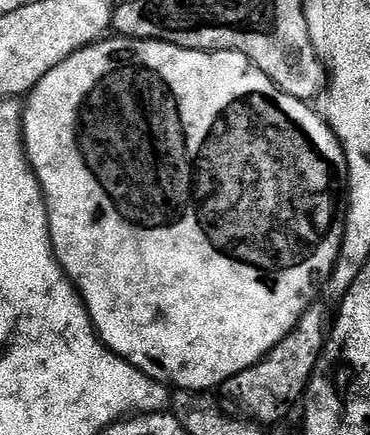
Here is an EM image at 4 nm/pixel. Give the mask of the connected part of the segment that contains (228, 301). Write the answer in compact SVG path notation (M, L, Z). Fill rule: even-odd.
M104 37L98 43L90 43L88 47L82 47L68 55L26 96L25 106L21 111L23 121L23 146L27 153L27 162L30 163L35 176L39 178L39 187L43 190L43 200L47 203L47 220L49 221L49 233L51 244L55 250L55 257L59 260L60 268L68 279L75 284L79 298L87 306L87 312L91 314L91 323L95 326L95 332L103 340L103 344L110 349L112 355L131 363L141 374L155 380L156 384L171 387L184 387L187 391L207 391L210 387L222 388L228 379L232 379L237 373L257 365L271 350L277 346L284 337L292 334L295 326L303 319L311 298L319 286L326 284L331 278L331 271L335 268L335 262L339 260L339 251L343 247L343 232L347 222L345 200L349 194L347 186L347 158L343 152L343 146L331 131L331 126L323 122L318 110L311 111L304 100L295 95L283 91L261 69L252 65L251 60L243 56L240 51L197 51L190 45L178 47L178 42L164 41L161 39L133 39L130 37Z

